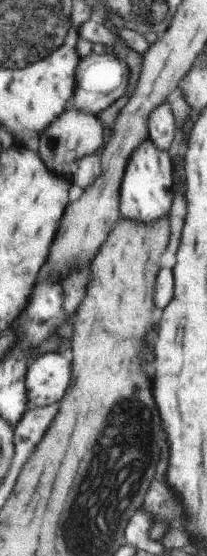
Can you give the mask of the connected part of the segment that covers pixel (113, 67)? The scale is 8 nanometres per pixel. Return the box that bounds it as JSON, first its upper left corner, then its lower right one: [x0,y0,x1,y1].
[69,53,129,115]

